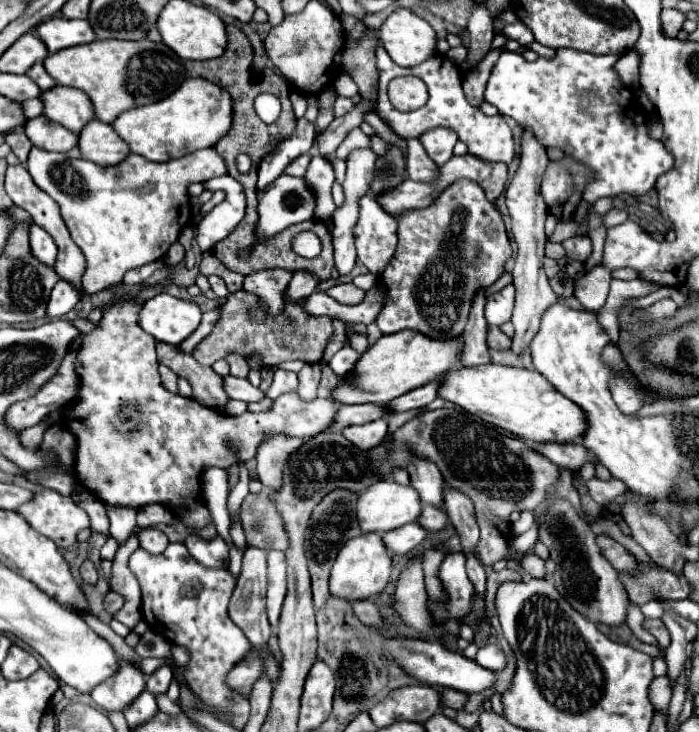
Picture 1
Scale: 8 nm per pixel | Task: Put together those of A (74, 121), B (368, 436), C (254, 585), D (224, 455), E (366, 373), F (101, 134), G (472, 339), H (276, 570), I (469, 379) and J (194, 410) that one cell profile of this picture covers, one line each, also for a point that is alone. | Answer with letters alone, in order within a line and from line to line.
A
B
C
D J
E
F
G
H
I

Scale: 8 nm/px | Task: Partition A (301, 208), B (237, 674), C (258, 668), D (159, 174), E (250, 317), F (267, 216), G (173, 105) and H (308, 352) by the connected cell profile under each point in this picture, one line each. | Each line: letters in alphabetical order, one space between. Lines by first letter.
A F
B C
D
E H
G

